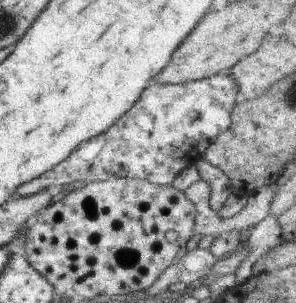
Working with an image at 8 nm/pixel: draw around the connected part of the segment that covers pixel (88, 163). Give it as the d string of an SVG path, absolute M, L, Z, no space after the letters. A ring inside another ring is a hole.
M230 71L205 79L178 84L152 82L139 99L104 132L80 143L62 162L18 187L16 199L62 186L103 181L114 177L140 179L155 185L170 185L174 177L193 165L213 138L230 124L230 111L239 101Z

